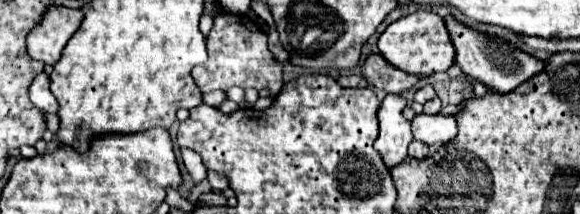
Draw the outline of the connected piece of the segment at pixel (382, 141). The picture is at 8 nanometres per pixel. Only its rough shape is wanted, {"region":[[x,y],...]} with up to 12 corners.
{"region":[[386,95],[378,109],[374,147],[390,169],[412,141],[402,115],[406,99]]}

